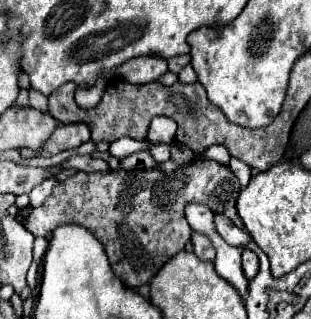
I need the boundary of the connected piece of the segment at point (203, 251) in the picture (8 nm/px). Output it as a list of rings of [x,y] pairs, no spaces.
[[[196,232],[192,234],[192,246],[194,246],[194,254],[200,260],[214,260],[216,250],[212,248],[212,242],[208,240],[208,236],[198,236]]]

